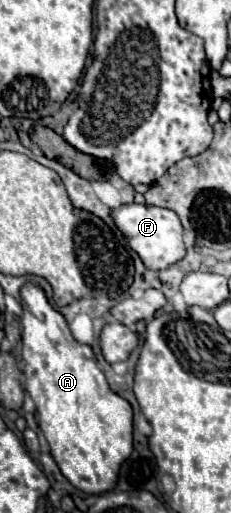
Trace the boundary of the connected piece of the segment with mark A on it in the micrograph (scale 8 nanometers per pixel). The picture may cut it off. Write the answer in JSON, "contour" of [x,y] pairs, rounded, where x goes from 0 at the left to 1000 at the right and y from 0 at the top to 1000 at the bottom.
{"contour":[[[126,548],[91,559],[91,696],[100,696],[100,727],[134,778],[160,793],[169,832],[212,864],[221,887],[255,906],[264,922],[359,961],[455,961],[498,949],[498,930],[515,922],[515,906],[576,879],[576,801],[567,789],[524,778],[506,766],[481,766],[446,723],[411,708],[411,688],[385,673],[342,669],[290,622],[221,598],[195,579],[186,559]]]}

